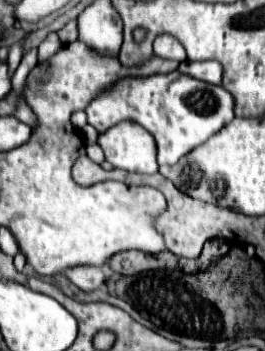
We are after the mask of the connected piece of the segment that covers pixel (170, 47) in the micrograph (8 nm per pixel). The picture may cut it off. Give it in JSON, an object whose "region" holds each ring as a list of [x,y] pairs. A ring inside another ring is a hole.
{"region":[[[163,33],[153,41],[153,51],[163,57],[163,59],[175,59],[175,61],[185,61],[185,49],[183,45],[179,45],[179,41],[175,41],[171,35]]]}

